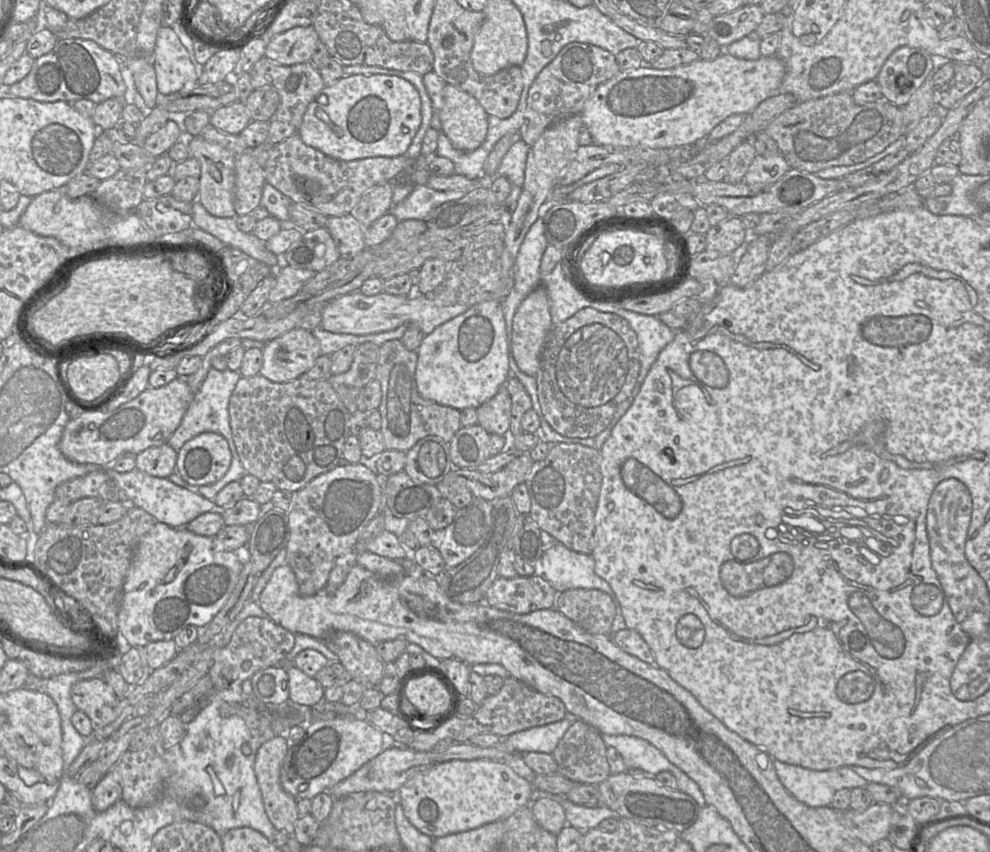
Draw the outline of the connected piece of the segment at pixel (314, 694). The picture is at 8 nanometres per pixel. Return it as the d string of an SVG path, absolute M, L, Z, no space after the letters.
M287 664L289 678L289 701L315 706L324 700L325 688L314 678L308 676L293 664Z

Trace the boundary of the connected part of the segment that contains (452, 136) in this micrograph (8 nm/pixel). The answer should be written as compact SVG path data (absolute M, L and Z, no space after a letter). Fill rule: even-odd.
M446 84L443 97L444 106L439 112L441 132L458 150L477 149L486 138L488 114L473 96L452 85Z

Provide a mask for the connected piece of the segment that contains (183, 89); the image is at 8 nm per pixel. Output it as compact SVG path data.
M160 27L152 63L160 95L188 93L198 85L189 52L171 27Z

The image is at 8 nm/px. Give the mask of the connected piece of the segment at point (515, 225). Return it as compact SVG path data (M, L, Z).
M580 114L555 122L548 127L530 147L524 172L524 183L521 194L513 209L509 209L506 218L505 248L511 258L516 259L521 244L530 227L539 218L539 208L549 198L552 190L558 185L559 177L575 158L579 145L579 134L584 128Z

